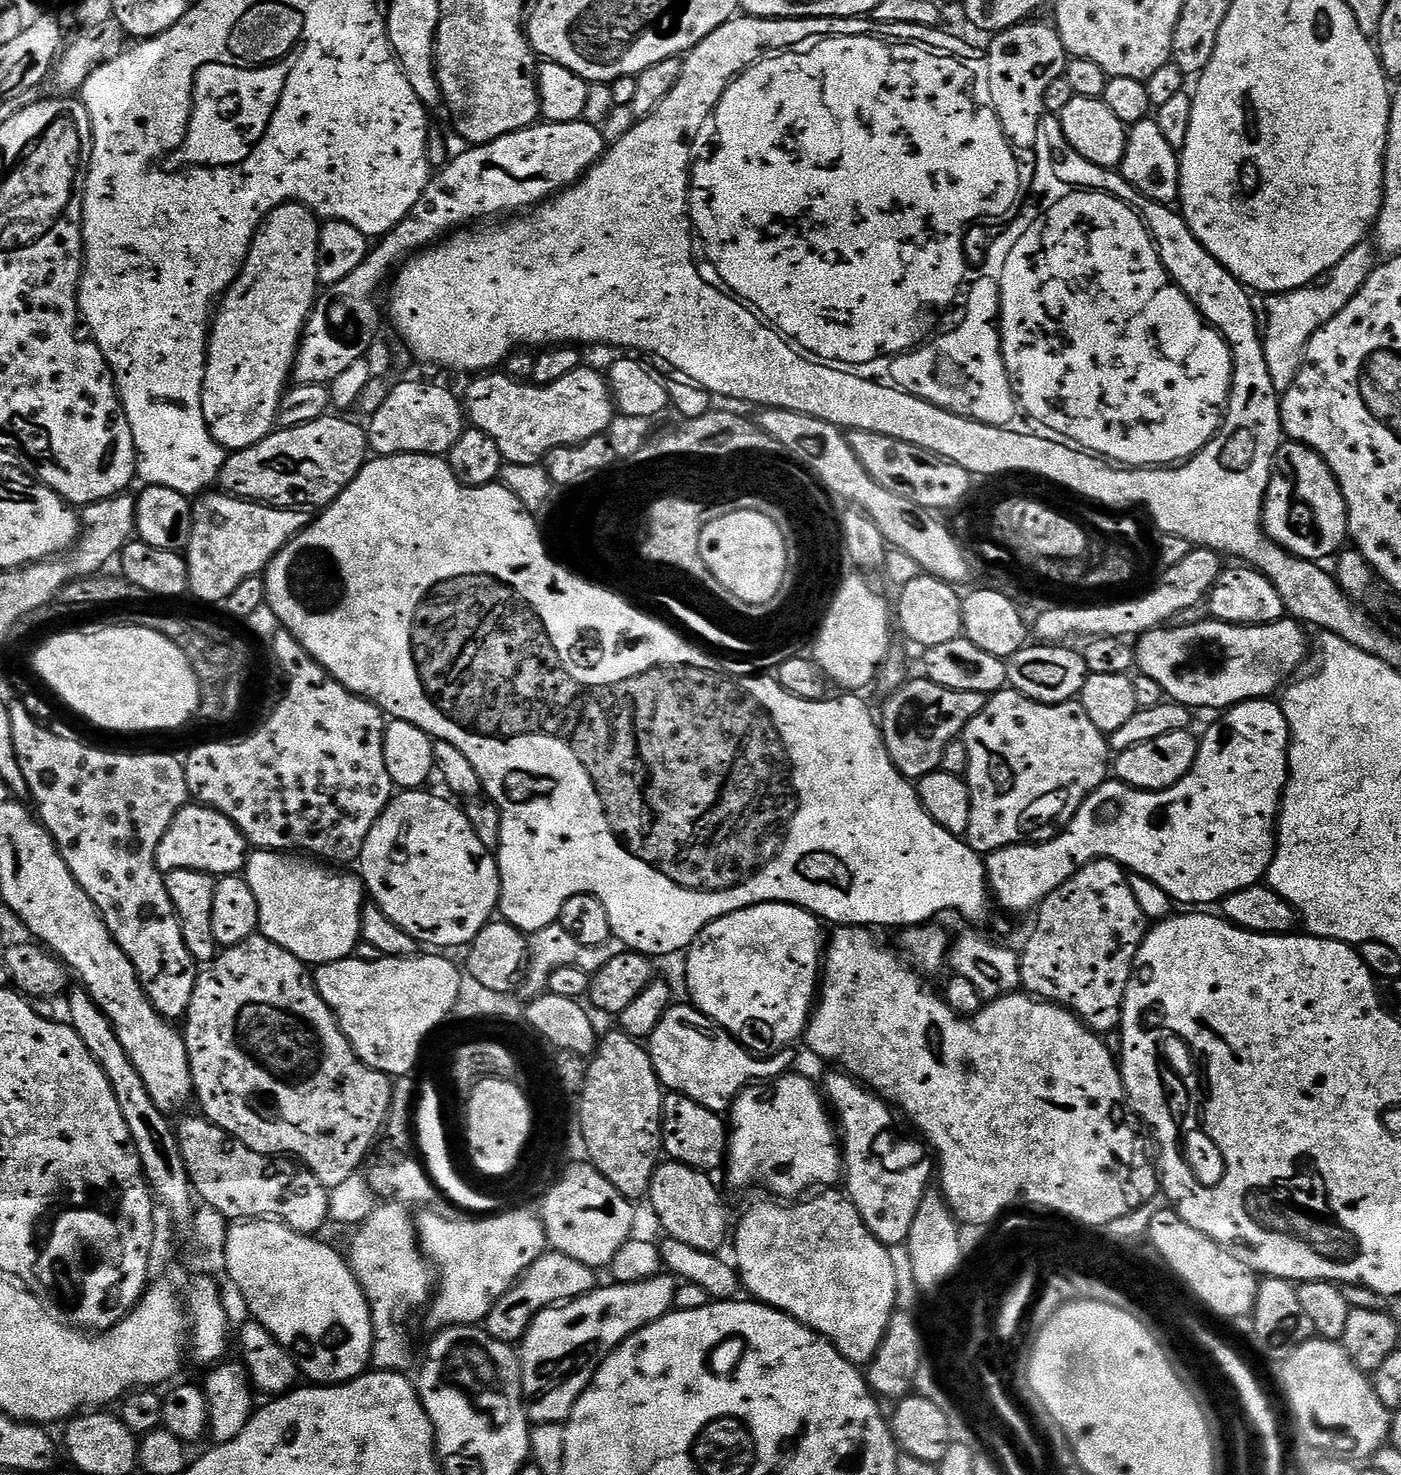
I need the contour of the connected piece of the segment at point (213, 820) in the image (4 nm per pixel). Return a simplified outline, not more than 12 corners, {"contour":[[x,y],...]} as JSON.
{"contour":[[189,802],[156,851],[160,872],[243,873],[244,835]]}

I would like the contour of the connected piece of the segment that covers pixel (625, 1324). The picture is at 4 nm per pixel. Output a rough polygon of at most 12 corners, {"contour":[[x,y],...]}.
{"contour":[[677,1277],[540,1312],[518,1355],[533,1425],[564,1424],[603,1360],[673,1311]]}

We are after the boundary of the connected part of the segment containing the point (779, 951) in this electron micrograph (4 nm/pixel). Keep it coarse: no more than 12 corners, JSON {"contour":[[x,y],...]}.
{"contour":[[793,904],[710,922],[691,1003],[759,1057],[793,1047],[826,932]]}

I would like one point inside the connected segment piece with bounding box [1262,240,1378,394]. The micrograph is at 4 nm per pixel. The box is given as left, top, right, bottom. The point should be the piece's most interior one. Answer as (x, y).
(1293, 317)

